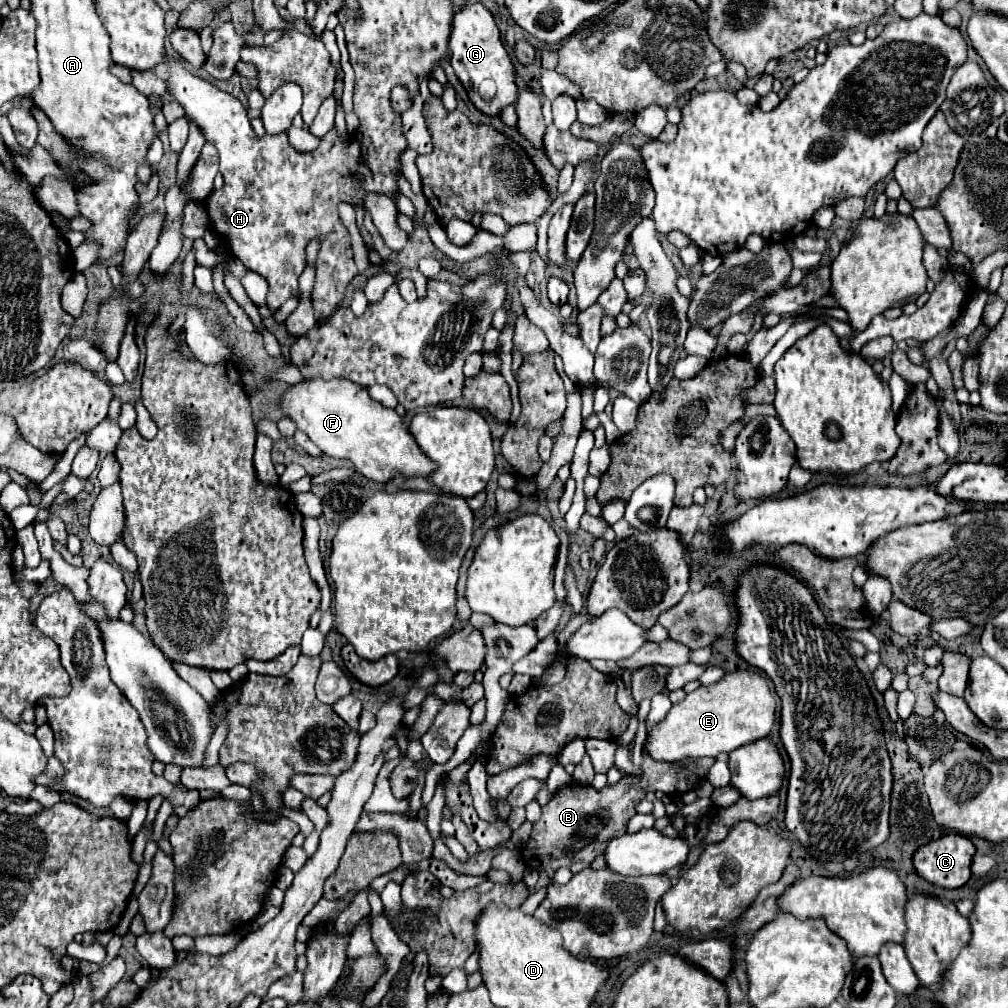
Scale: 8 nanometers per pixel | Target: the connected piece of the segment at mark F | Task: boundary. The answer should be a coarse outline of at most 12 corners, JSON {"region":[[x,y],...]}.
{"region":[[303,379],[279,409],[323,453],[387,483],[435,469],[395,409],[351,379]]}

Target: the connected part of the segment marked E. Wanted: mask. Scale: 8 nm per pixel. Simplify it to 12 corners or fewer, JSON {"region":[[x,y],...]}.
{"region":[[733,671],[695,689],[647,733],[669,763],[765,739],[777,693]]}

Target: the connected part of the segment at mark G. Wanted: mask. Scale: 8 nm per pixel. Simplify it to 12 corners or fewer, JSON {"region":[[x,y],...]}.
{"region":[[455,13],[451,67],[469,99],[497,115],[517,99],[495,17]]}

